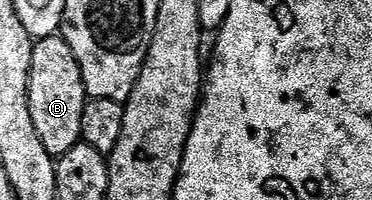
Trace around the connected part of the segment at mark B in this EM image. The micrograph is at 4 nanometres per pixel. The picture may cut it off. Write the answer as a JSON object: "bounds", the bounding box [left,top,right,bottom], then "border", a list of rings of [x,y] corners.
{"bounds":[29,34,89,158],"border":[[[59,34],[40,39],[34,45],[29,61],[31,61],[29,97],[33,122],[48,154],[58,158],[69,154],[69,150],[76,148],[83,140],[83,116],[89,103],[83,71],[75,51]]]}

